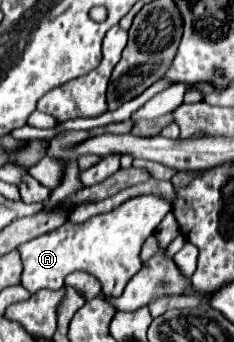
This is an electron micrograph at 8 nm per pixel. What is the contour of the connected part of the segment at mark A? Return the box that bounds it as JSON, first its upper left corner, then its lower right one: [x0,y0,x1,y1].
[17,196,171,296]

